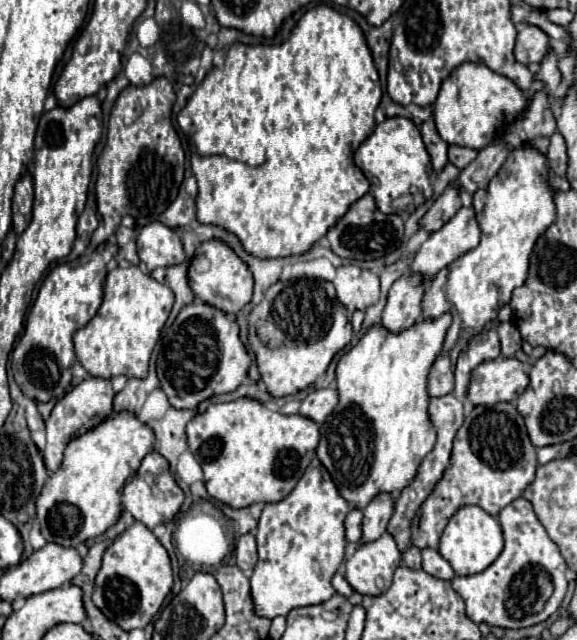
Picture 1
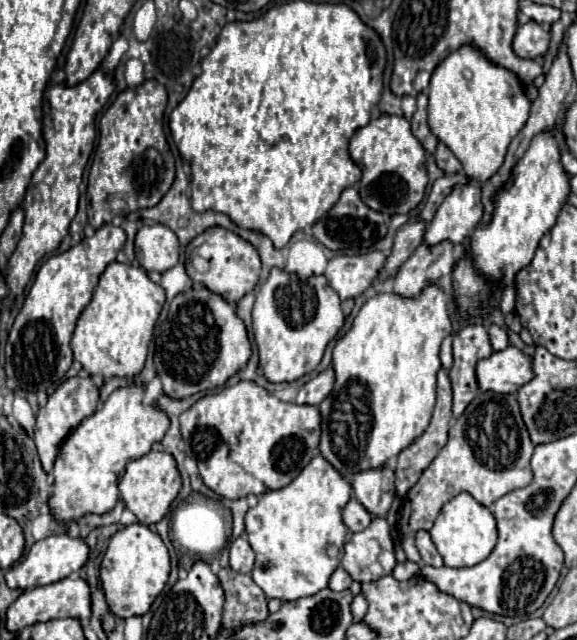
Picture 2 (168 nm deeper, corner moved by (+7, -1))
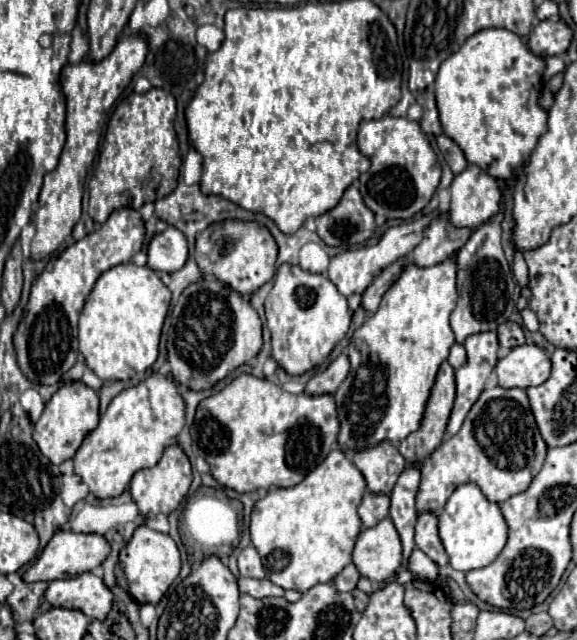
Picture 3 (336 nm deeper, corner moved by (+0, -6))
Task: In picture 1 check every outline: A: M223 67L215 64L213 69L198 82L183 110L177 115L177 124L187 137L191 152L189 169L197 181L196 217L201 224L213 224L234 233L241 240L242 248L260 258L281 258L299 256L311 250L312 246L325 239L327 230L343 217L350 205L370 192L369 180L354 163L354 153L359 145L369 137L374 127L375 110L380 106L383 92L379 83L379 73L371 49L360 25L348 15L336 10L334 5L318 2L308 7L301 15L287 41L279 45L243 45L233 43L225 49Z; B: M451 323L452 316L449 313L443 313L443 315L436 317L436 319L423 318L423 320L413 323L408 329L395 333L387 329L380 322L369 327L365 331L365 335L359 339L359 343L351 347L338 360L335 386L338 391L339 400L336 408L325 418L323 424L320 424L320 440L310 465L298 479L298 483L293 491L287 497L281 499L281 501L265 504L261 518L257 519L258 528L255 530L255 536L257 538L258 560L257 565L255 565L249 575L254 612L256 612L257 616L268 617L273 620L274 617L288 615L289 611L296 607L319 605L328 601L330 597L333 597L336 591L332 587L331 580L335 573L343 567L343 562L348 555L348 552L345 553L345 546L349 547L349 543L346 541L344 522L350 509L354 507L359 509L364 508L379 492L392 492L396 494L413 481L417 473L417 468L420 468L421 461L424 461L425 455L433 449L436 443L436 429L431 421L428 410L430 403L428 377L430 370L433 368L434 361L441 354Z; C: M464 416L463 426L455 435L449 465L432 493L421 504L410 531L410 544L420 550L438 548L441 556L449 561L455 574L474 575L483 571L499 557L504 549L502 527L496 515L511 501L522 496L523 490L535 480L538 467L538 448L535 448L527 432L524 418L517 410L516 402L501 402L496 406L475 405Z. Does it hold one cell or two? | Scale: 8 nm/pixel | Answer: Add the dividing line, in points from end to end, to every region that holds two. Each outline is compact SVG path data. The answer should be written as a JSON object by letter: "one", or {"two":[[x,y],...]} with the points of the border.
{"A":"one","B":{"two":[[314,455],[329,473],[337,490],[352,507]]},"C":{"two":[[495,516],[477,504],[461,506],[446,522],[437,542],[438,547]]}}

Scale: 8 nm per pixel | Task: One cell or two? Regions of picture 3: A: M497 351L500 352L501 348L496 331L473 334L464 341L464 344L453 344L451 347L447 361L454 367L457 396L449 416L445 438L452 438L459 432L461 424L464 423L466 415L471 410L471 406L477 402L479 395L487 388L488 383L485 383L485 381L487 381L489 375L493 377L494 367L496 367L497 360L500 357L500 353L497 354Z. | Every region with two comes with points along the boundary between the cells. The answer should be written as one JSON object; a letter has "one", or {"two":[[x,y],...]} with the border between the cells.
{"A":{"two":[[464,344],[466,360],[454,370]]}}

